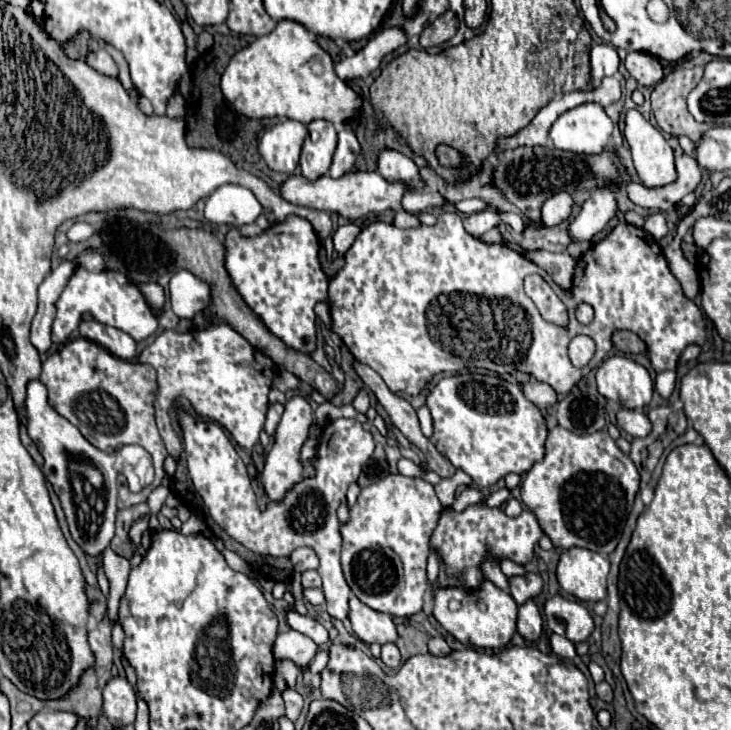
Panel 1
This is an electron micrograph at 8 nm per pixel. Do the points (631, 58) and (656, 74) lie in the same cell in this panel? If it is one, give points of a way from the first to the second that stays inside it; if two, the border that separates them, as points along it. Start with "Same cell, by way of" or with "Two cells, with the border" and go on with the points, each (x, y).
Same cell, by way of (647, 66)

